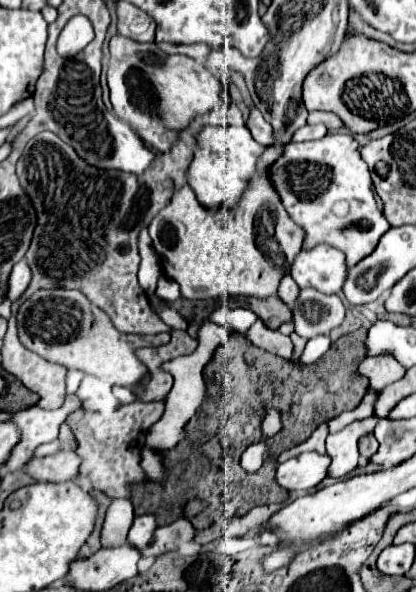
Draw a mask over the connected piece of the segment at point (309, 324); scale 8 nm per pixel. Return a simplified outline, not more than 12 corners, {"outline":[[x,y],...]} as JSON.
{"outline":[[299,289],[295,333],[329,335],[345,307],[337,295]]}

